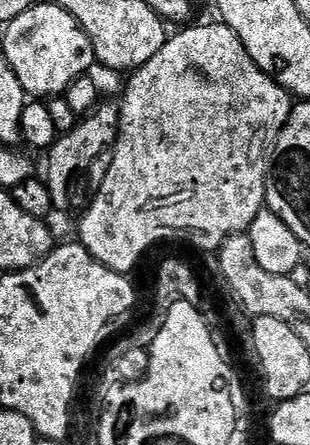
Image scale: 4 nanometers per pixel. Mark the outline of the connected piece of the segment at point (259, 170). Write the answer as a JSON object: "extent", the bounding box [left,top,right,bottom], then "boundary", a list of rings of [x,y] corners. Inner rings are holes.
{"extent":[79,21,294,273],"boundary":[[[223,21],[208,23],[205,27],[185,26],[177,35],[173,34],[142,65],[137,71],[131,72],[128,88],[124,91],[124,100],[118,103],[120,109],[120,132],[116,134],[116,146],[111,148],[110,158],[107,160],[108,171],[104,178],[99,180],[96,196],[88,207],[88,212],[80,219],[79,242],[102,265],[106,265],[112,271],[132,273],[136,262],[151,249],[155,243],[163,239],[181,239],[184,243],[193,243],[200,251],[219,252],[231,235],[243,235],[251,227],[254,217],[265,210],[266,181],[270,166],[270,152],[276,146],[276,139],[280,136],[280,130],[288,123],[288,118],[294,106],[293,96],[282,85],[278,85],[257,63],[252,60],[250,53],[246,53],[246,45]]]}

